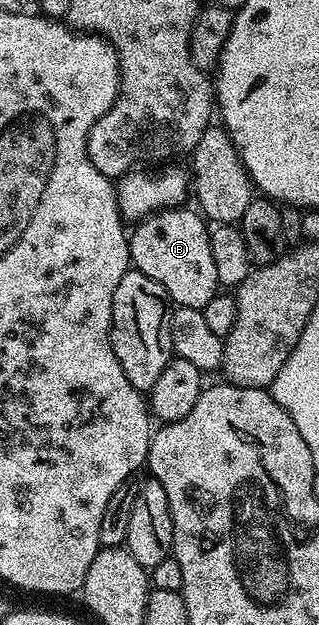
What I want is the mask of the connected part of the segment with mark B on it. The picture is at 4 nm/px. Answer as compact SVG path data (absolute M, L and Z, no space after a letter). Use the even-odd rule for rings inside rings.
M197 209L161 210L143 219L129 235L130 260L133 269L156 280L174 306L187 306L202 311L219 293L216 263L212 261L211 227Z

